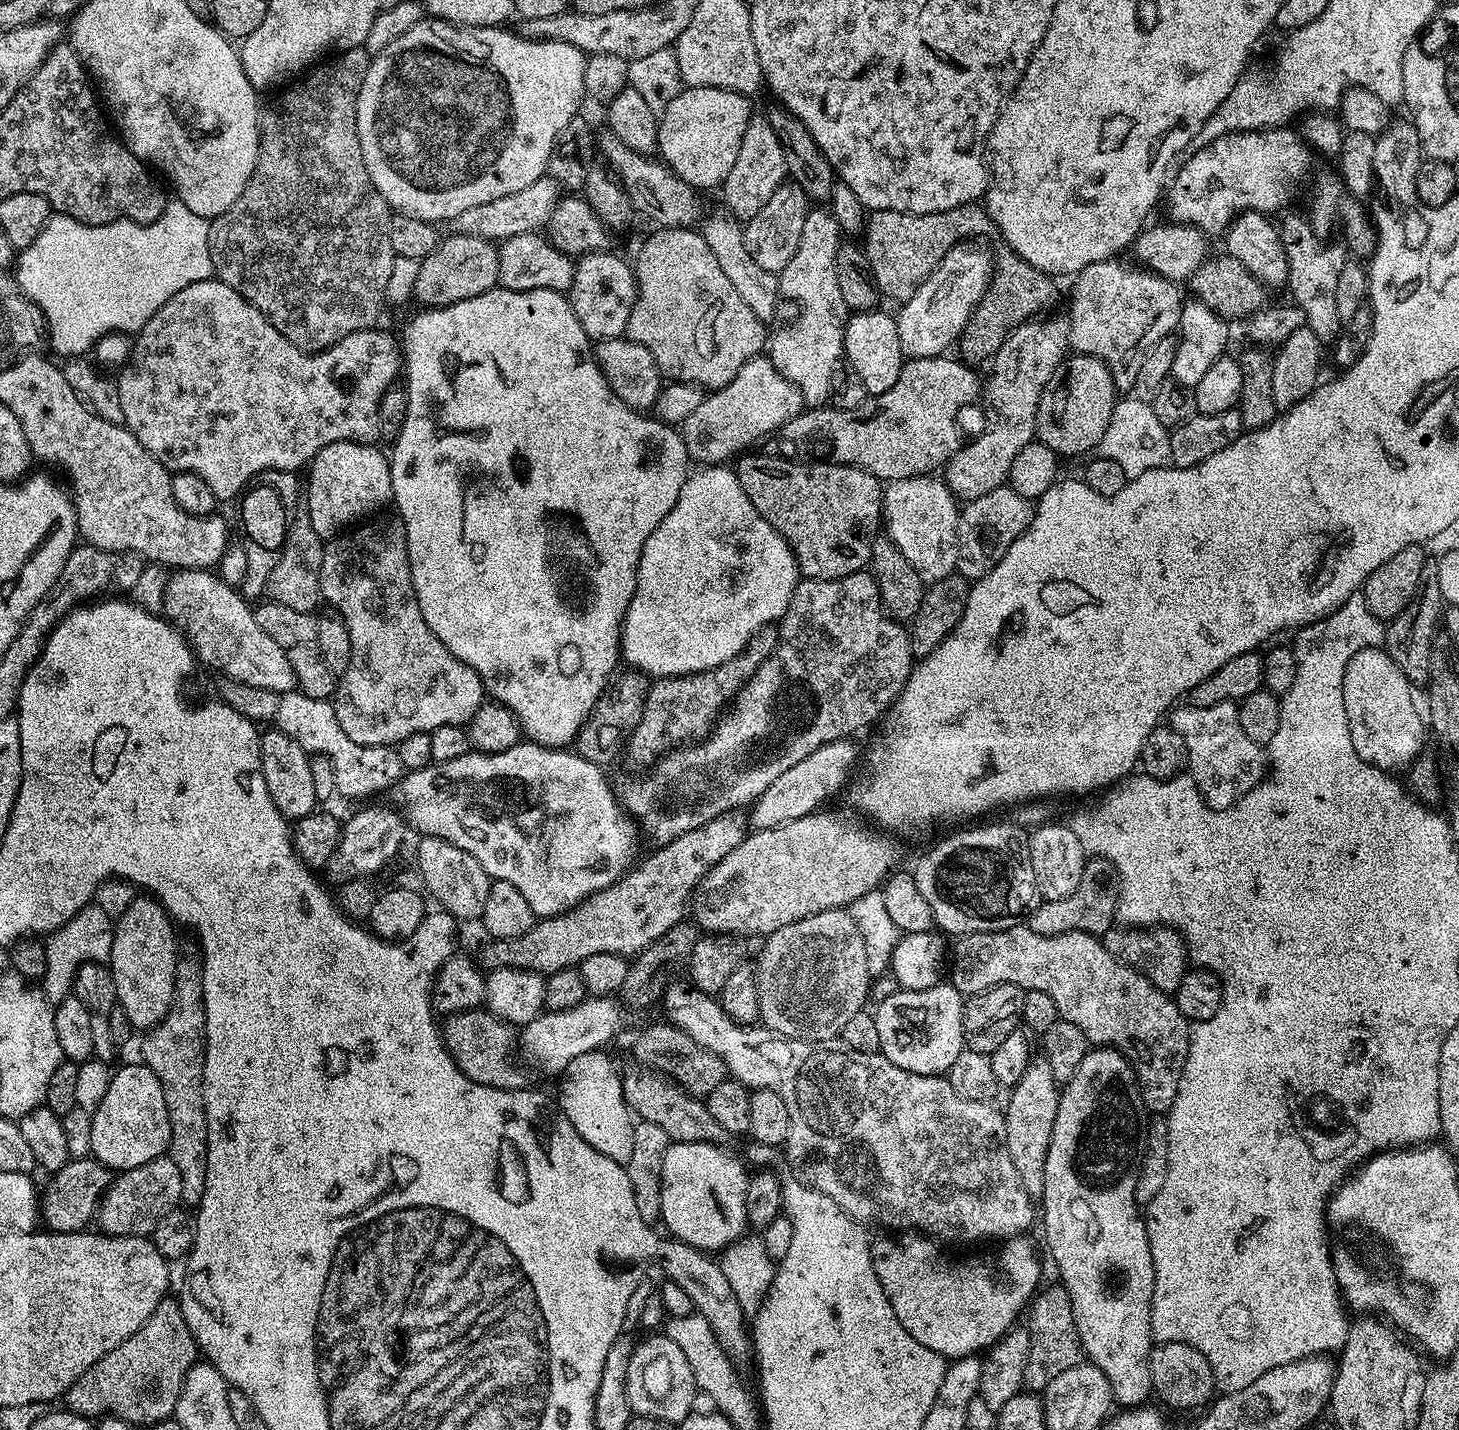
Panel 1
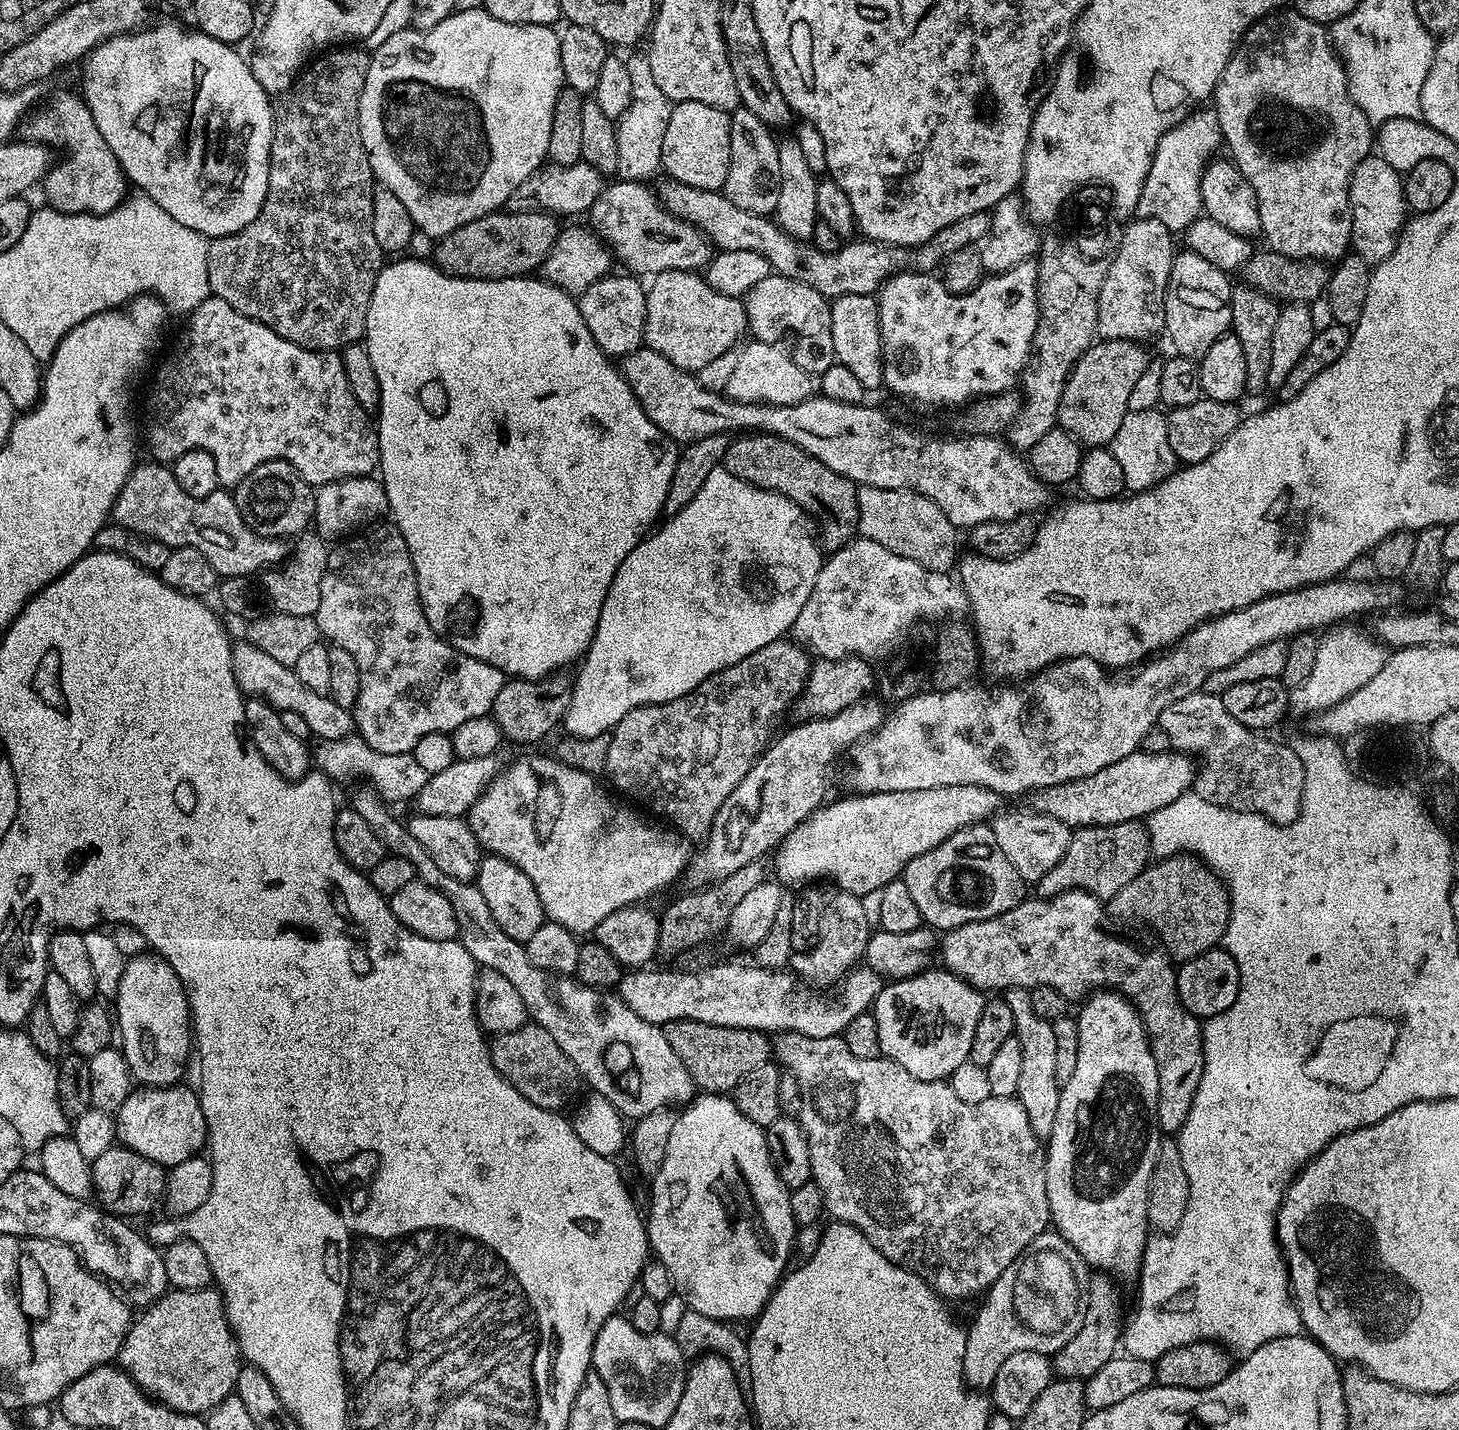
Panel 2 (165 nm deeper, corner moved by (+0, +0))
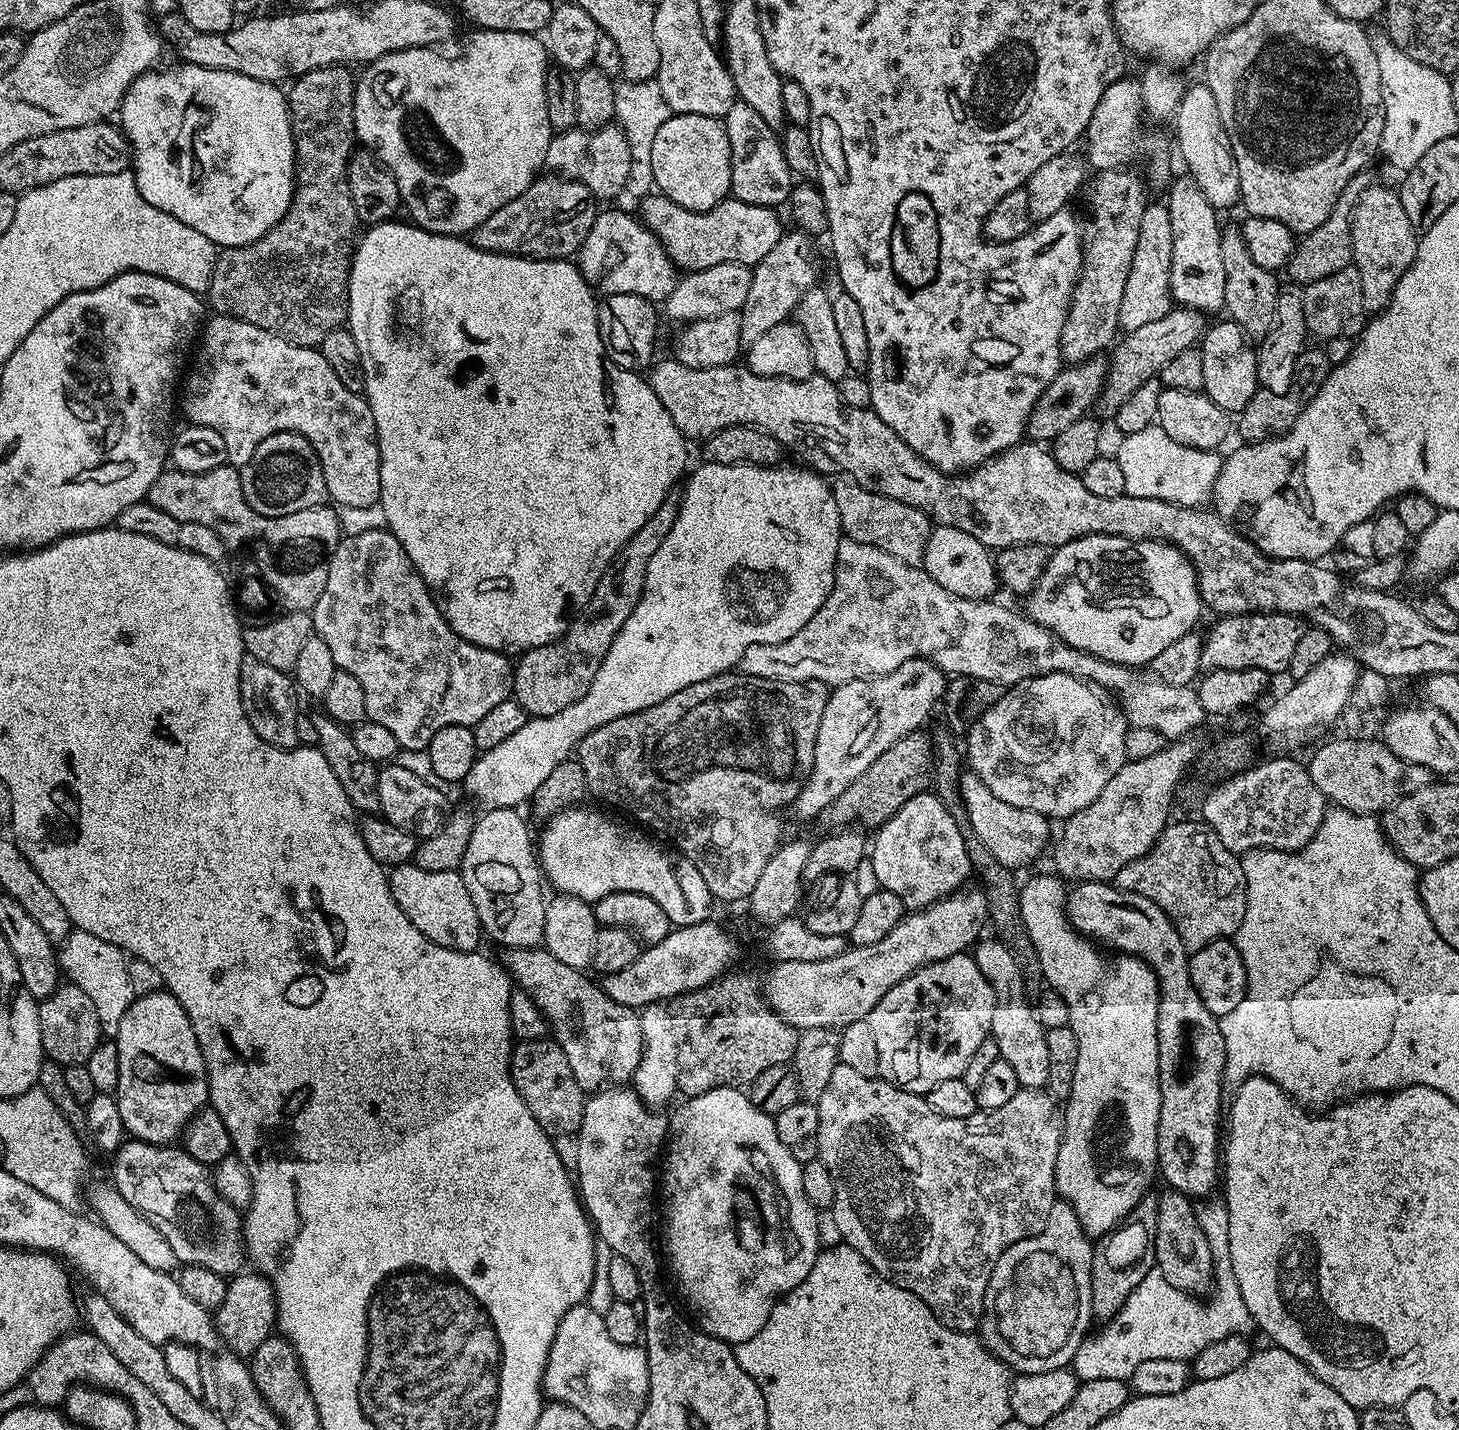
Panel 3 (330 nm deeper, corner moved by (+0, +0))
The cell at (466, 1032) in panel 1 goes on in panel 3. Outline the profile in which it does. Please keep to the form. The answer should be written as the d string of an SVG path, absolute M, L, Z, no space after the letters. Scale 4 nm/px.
M555 1040L519 1041L512 1049L512 1081L538 1126L542 1126L549 1136L575 1137L579 1133L586 1094L582 1086L578 1086L578 1078L574 1078L574 1070L570 1070L562 1046L558 1046Z

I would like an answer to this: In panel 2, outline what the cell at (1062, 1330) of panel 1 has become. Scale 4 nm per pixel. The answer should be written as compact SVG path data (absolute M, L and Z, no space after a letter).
M1092 1274L1088 1278L1086 1314L1082 1318L1082 1330L1062 1346L1051 1357L1053 1373L1062 1380L1089 1380L1106 1362L1117 1355L1122 1340L1122 1320L1120 1324L1120 1292L1115 1288L1113 1277L1107 1274Z

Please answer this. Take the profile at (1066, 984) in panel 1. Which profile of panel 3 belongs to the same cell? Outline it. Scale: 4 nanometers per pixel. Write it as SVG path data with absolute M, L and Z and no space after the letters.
M1085 880L1075 885L1076 889L1068 892L1068 921L1072 927L1080 933L1081 936L1088 937L1089 940L1097 945L1103 946L1105 949L1111 950L1116 954L1126 956L1136 956L1140 960L1144 960L1150 966L1150 970L1156 976L1158 982L1158 990L1160 991L1160 1001L1158 1002L1158 1066L1160 1067L1160 1121L1158 1122L1158 1146L1156 1147L1156 1167L1159 1175L1164 1175L1164 1180L1169 1189L1173 1192L1181 1192L1189 1198L1197 1198L1196 1196L1208 1196L1212 1191L1218 1188L1218 1171L1222 1166L1222 1104L1220 1108L1220 1099L1224 1096L1224 1088L1226 1089L1226 1081L1224 1079L1224 1067L1226 1066L1226 1042L1222 1038L1222 1030L1220 1029L1219 1019L1210 1014L1210 1010L1206 1010L1202 998L1198 998L1198 990L1194 990L1194 982L1190 982L1190 966L1188 965L1188 957L1190 955L1187 948L1184 947L1182 938L1178 934L1178 930L1174 926L1174 922L1170 922L1170 918L1166 913L1158 907L1154 902L1150 902L1150 898L1142 898L1133 892L1124 892L1121 888L1116 887L1115 883L1105 882L1103 880Z

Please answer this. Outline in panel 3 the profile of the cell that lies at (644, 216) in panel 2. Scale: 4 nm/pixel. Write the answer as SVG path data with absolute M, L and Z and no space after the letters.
M649 194L639 201L638 219L662 242L666 254L685 273L701 272L726 262L755 266L778 246L786 228L780 225L780 212L766 206L754 206L735 198L723 200L709 212L686 210L678 202L659 194Z

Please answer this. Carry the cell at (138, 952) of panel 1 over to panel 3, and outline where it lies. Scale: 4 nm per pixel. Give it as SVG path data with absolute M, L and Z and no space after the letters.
M167 990L135 997L126 1014L122 1014L114 1043L118 1050L118 1086L114 1095L125 1133L146 1144L168 1146L179 1141L188 1123L208 1104L208 1071L186 1010Z

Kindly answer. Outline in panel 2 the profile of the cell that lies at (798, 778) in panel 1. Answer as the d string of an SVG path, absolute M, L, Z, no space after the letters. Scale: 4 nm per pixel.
M1337 578L1335 580L1327 580L1325 584L1312 584L1308 588L1299 588L1296 592L1280 592L1277 596L1269 596L1267 600L1259 600L1246 608L1239 608L1237 612L1227 612L1222 616L1216 616L1215 619L1208 620L1206 623L1200 624L1198 627L1193 628L1192 631L1187 632L1175 646L1159 653L1155 658L1149 659L1143 667L1136 670L1141 670L1141 672L1133 671L1131 674L1128 674L1133 674L1133 676L1128 676L1125 680L1115 680L1112 677L1115 675L1109 674L1104 665L1099 664L1097 660L1079 656L1073 660L1054 664L1051 668L1025 679L1023 681L1024 688L1004 688L1001 692L983 692L982 689L976 688L977 686L965 686L963 688L955 688L949 692L922 691L914 698L899 701L893 707L896 709L893 712L889 711L885 715L884 721L880 723L879 728L864 737L855 748L851 749L852 765L848 768L848 784L852 788L849 789L856 794L867 794L869 792L893 792L894 790L934 790L938 786L980 786L986 790L994 790L1002 798L1008 798L1008 796L1020 796L1023 792L1031 794L1040 791L1041 788L1054 788L1059 784L1074 782L1082 778L1090 778L1092 774L1098 774L1100 770L1106 770L1108 766L1114 766L1114 762L1118 762L1122 758L1129 756L1130 753L1137 751L1143 745L1146 734L1159 725L1160 715L1168 706L1182 698L1190 698L1190 694L1201 691L1207 685L1204 683L1211 676L1219 677L1230 666L1234 666L1234 662L1242 662L1242 658L1246 658L1246 654L1254 654L1254 650L1258 650L1270 642L1278 642L1279 640L1287 642L1293 636L1298 636L1303 632L1316 634L1319 633L1319 628L1324 628L1323 630L1331 629L1341 622L1351 621L1348 620L1351 616L1360 616L1363 612L1384 614L1389 610L1399 609L1396 607L1399 606L1400 599L1404 596L1403 583L1379 578L1371 578L1372 580L1348 579Z

